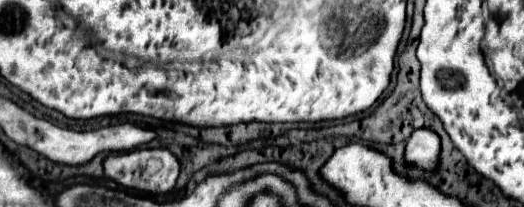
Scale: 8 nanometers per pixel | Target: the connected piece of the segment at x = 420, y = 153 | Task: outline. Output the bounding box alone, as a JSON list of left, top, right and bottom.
[404,129,440,171]

